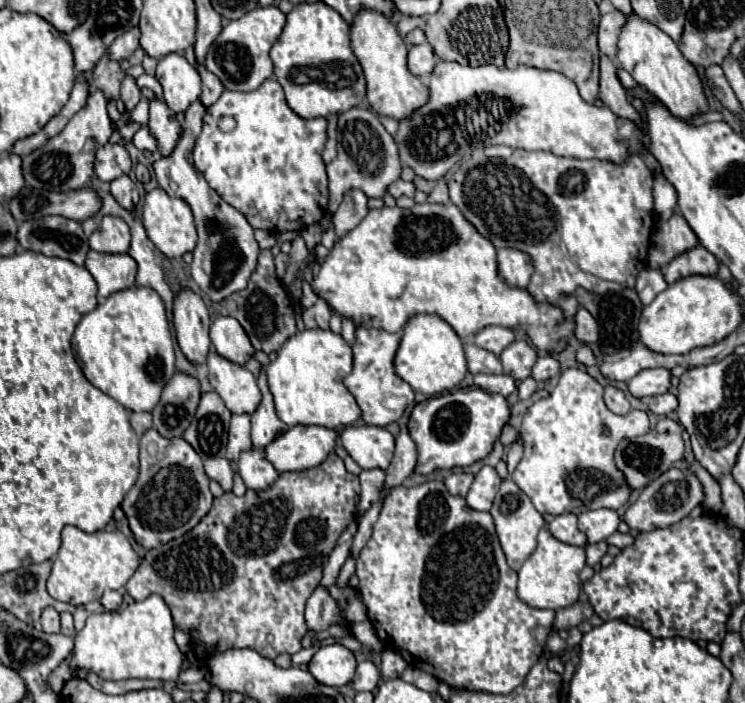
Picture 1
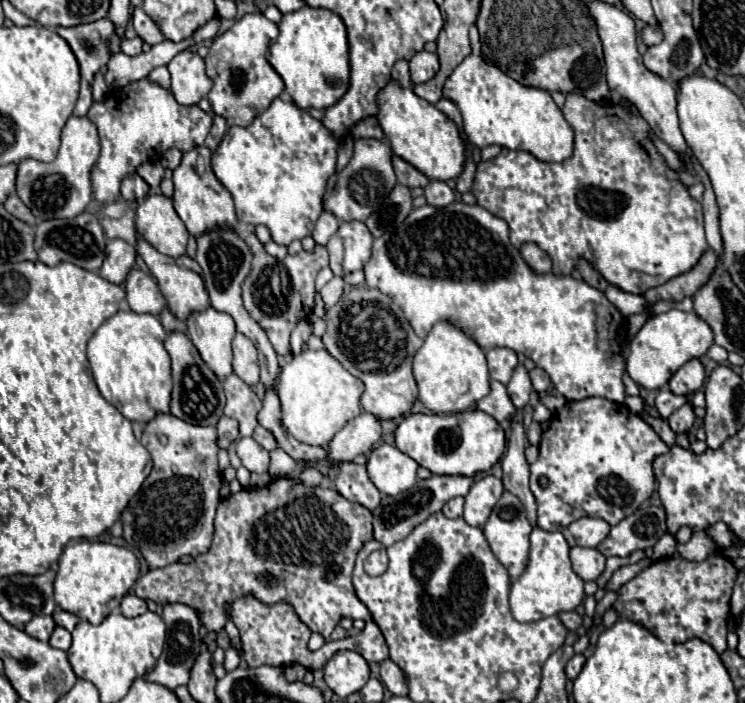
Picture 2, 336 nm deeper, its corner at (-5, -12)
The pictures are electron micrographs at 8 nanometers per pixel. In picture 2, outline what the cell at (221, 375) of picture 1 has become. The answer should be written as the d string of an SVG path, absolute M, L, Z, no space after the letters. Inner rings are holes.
M212 306L204 312L192 312L186 320L190 340L196 344L204 362L224 380L232 372L232 338L236 334L234 318Z

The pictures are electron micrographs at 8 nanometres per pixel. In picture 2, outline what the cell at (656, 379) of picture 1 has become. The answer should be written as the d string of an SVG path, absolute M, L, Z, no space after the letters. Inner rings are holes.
M690 360L686 362L668 382L668 388L676 394L694 394L704 386L706 372L700 360Z

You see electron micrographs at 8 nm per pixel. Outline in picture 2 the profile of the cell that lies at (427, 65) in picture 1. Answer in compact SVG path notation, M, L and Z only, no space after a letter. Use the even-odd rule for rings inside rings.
M422 50L422 52L412 56L408 66L410 66L410 78L412 78L412 82L414 84L424 84L424 82L432 80L434 74L438 72L438 56Z

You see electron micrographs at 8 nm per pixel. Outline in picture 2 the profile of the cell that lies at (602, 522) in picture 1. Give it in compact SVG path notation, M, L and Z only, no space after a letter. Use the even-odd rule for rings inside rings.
M580 518L580 520L574 520L570 526L568 526L570 534L574 536L576 544L578 546L586 546L586 548L596 548L610 532L610 526L608 522L600 520L600 518Z

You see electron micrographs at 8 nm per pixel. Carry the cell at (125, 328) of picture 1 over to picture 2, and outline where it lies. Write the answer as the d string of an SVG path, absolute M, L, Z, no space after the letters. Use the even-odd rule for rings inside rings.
M118 312L108 318L88 342L92 376L102 398L130 422L146 424L156 414L170 412L172 374L164 338L166 332L154 314Z

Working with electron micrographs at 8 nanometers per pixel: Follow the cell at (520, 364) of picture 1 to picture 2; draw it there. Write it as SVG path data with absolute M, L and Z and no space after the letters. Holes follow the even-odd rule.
M518 364L514 374L512 374L512 380L508 382L508 394L510 394L510 400L514 402L516 408L524 408L528 404L528 394L532 390L532 384L530 384L530 376L528 376L528 370Z

